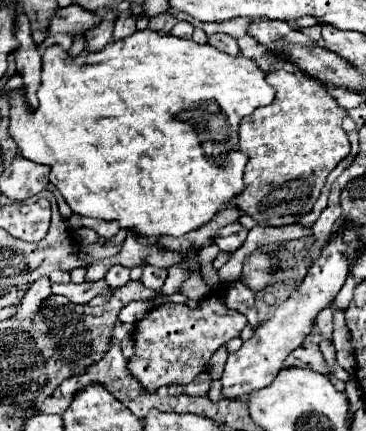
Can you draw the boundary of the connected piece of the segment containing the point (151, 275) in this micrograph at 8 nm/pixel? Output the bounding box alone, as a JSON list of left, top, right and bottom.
[141,265,167,289]

